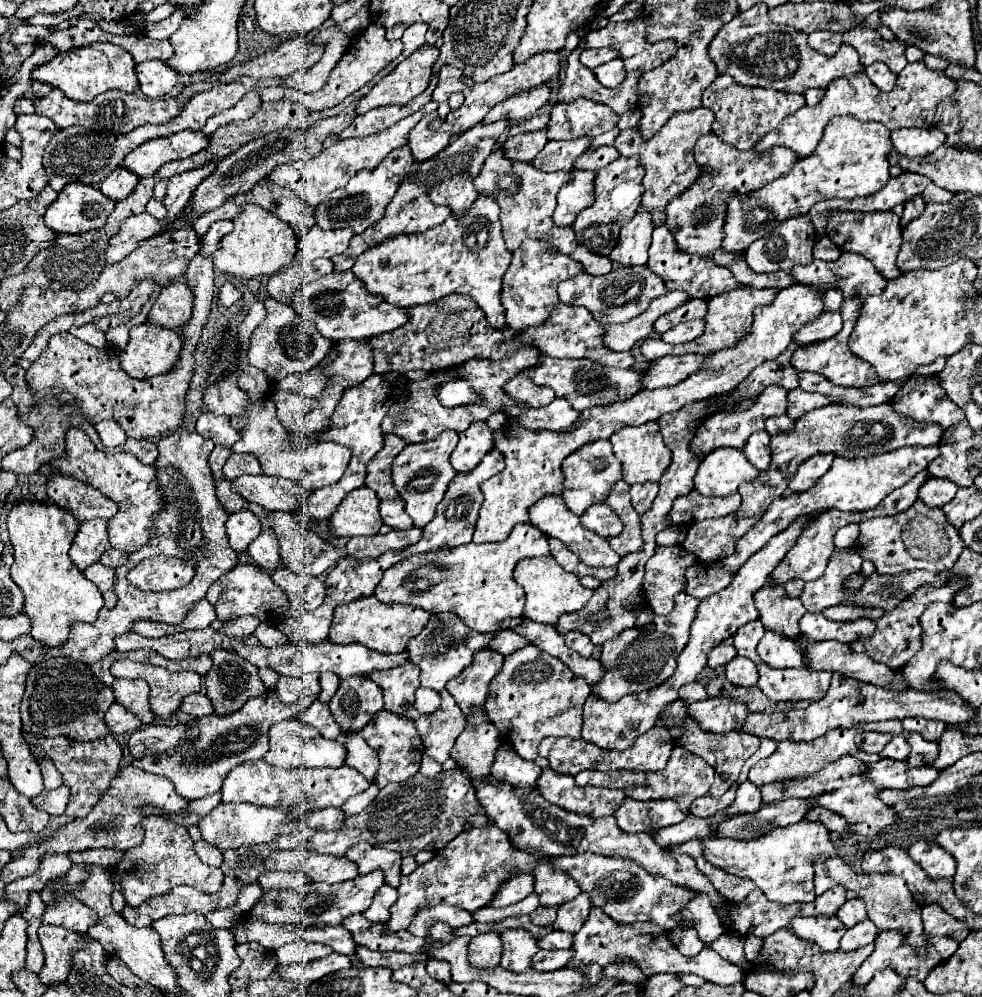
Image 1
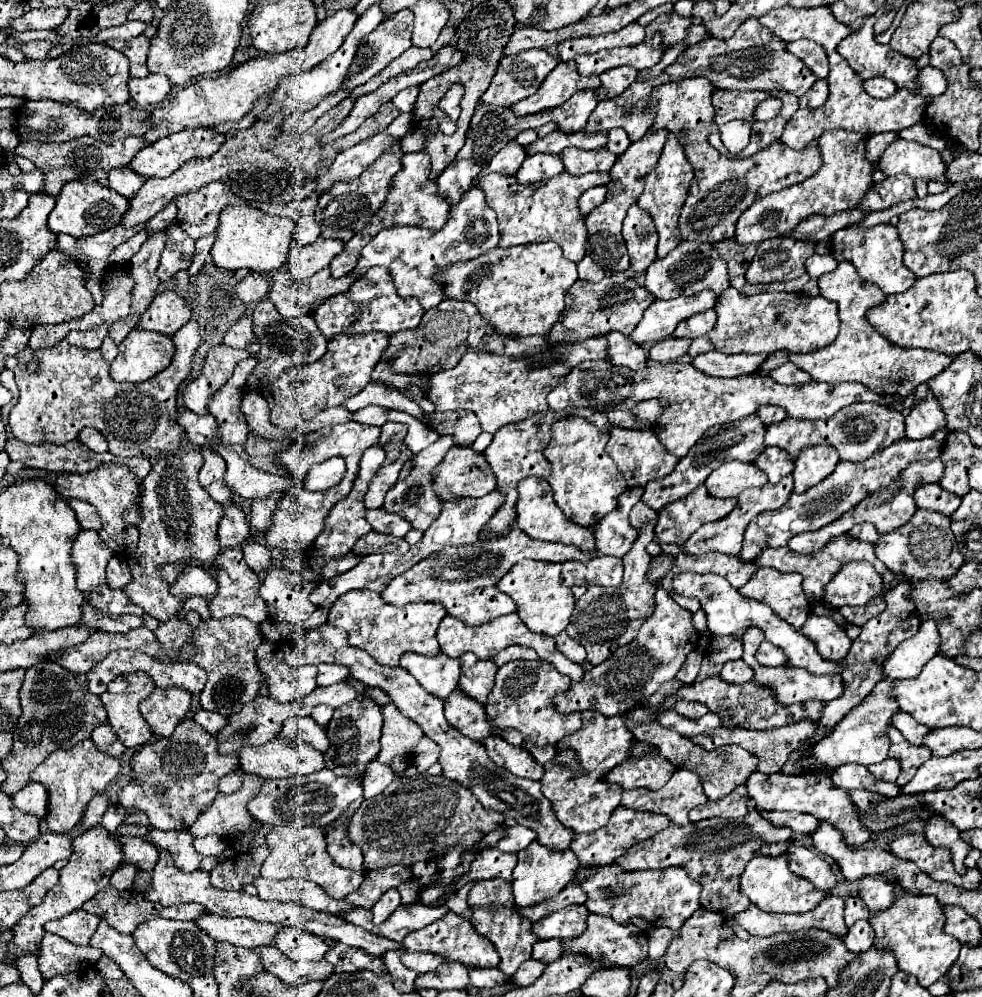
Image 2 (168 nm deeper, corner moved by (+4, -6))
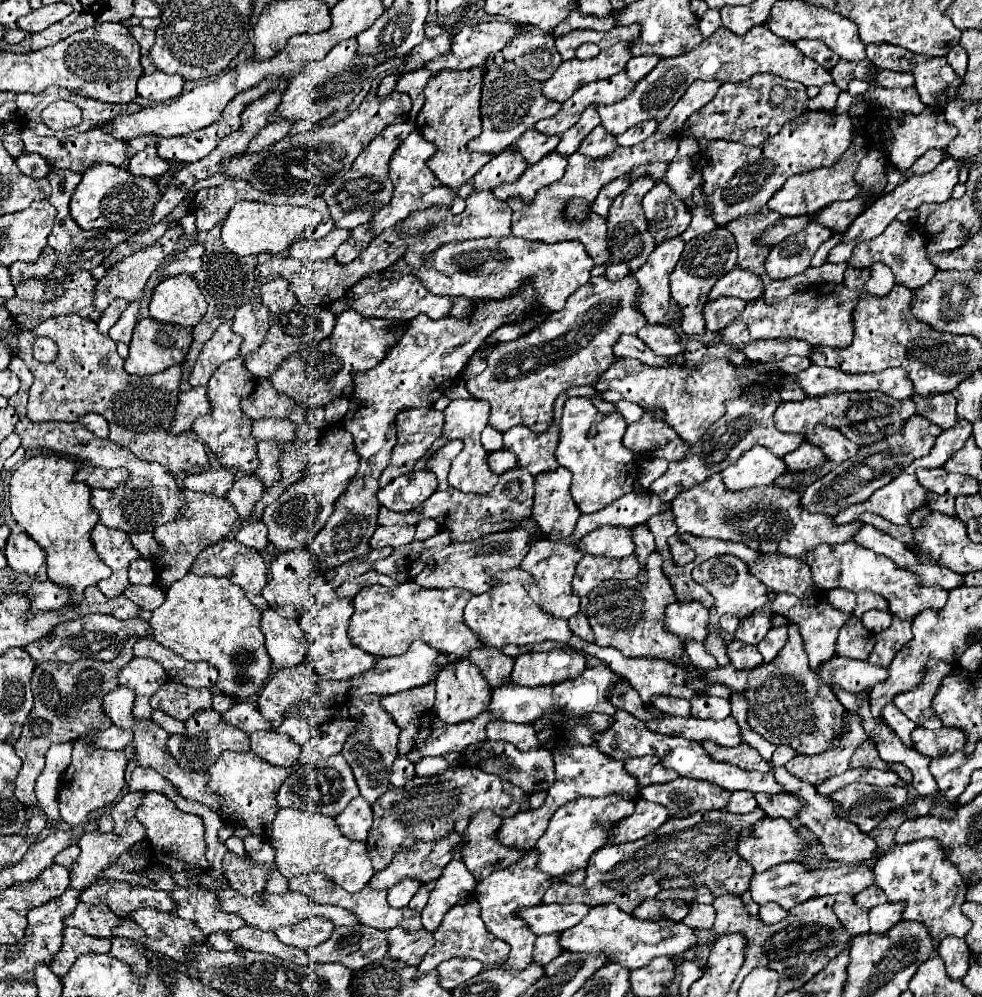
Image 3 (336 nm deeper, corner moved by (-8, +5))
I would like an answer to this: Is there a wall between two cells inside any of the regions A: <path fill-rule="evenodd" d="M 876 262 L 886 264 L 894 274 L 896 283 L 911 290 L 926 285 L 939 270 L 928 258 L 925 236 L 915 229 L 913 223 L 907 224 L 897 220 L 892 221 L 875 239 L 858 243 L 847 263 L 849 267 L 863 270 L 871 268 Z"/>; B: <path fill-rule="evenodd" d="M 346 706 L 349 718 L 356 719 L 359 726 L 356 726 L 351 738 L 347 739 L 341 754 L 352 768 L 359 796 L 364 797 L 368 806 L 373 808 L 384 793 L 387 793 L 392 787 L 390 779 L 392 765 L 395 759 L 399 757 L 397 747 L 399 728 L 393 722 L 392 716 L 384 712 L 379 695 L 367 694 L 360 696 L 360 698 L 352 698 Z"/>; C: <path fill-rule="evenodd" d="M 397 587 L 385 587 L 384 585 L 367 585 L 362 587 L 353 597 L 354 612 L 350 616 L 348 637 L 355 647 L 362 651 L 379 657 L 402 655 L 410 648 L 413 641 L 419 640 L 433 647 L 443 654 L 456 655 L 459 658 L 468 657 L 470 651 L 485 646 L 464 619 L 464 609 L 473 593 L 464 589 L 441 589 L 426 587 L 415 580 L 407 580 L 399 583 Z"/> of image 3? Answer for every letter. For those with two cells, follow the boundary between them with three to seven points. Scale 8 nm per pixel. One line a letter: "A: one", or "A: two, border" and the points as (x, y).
A: one
B: one
C: one

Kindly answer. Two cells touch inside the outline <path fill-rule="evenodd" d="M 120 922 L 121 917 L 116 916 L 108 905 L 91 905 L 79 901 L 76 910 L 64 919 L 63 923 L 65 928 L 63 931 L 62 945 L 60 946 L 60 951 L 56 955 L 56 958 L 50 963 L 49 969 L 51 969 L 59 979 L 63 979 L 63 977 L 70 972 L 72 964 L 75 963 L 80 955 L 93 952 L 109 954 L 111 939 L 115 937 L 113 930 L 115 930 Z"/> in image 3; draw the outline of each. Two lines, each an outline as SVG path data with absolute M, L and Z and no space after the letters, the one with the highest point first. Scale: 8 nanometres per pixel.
M78 902L76 910L64 919L65 927L80 929L86 935L101 939L113 939L113 930L121 922L121 917L104 904L85 904Z
M65 927L60 951L56 955L56 958L52 960L52 963L50 963L49 969L59 979L63 979L70 972L72 964L75 963L80 955L93 952L109 954L110 948L111 939L92 937L91 935L86 935L80 929Z

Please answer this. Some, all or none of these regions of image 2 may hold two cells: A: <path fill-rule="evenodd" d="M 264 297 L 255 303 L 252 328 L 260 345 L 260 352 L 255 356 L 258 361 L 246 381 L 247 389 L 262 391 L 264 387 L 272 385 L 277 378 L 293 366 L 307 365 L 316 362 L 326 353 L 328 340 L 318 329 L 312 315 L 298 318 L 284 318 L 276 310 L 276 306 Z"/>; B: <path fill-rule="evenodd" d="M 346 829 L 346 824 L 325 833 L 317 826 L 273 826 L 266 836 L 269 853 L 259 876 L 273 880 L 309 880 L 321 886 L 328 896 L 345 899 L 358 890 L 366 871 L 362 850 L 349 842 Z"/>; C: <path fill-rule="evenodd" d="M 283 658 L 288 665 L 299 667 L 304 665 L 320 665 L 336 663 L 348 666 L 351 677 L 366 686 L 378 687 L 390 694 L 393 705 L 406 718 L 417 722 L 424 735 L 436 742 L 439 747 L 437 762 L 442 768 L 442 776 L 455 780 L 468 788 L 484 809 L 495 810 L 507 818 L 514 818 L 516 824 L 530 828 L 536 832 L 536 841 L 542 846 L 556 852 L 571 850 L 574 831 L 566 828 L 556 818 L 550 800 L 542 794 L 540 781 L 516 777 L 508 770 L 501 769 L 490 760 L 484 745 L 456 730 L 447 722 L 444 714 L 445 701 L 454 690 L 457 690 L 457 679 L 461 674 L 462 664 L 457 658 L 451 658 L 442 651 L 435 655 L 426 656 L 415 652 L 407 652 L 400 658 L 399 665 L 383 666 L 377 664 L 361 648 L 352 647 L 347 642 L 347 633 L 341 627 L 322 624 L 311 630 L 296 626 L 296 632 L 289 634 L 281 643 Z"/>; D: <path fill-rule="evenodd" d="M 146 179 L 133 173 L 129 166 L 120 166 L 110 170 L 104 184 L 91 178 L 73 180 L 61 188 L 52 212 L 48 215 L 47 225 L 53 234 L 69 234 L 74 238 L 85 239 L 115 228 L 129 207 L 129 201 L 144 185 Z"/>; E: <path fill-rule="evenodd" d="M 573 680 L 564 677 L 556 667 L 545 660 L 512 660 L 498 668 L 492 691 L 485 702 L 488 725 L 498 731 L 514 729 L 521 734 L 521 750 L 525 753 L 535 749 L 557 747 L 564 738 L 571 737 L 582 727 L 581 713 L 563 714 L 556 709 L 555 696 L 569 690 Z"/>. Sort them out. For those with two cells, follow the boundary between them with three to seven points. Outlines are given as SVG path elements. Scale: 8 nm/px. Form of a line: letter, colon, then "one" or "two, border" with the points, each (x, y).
A: one
B: two, border (325, 833), (324, 839), (327, 853), (343, 867), (355, 869), (363, 873)
C: two, border (399, 665), (424, 689), (444, 701)
D: two, border (106, 183), (109, 188), (121, 194), (128, 201)
E: one

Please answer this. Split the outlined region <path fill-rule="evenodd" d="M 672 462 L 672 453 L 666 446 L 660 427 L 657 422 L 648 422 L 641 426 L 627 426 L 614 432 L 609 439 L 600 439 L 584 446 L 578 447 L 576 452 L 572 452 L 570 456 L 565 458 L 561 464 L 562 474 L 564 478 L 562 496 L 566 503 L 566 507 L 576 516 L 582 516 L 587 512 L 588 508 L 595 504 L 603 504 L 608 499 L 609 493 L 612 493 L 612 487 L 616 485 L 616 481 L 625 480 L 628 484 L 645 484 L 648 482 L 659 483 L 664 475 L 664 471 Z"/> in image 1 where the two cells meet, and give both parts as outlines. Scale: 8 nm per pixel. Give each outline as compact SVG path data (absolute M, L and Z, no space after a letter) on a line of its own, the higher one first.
M648 422L641 426L627 426L614 432L609 440L615 456L622 463L623 480L628 484L659 483L664 471L672 462L672 453L663 440L657 422Z
M609 439L595 440L578 447L576 452L565 458L561 469L564 478L563 500L568 510L578 517L595 504L605 503L616 481L623 479L622 463L615 456Z

